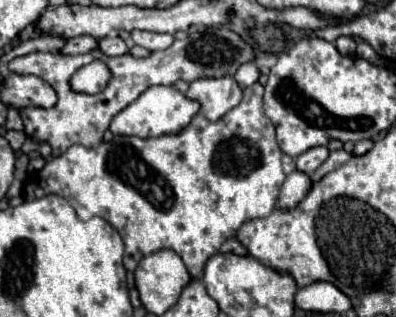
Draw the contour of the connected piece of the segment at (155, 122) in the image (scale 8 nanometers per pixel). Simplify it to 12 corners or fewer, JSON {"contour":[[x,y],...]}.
{"contour":[[150,86],[112,118],[116,136],[178,134],[200,104]]}

